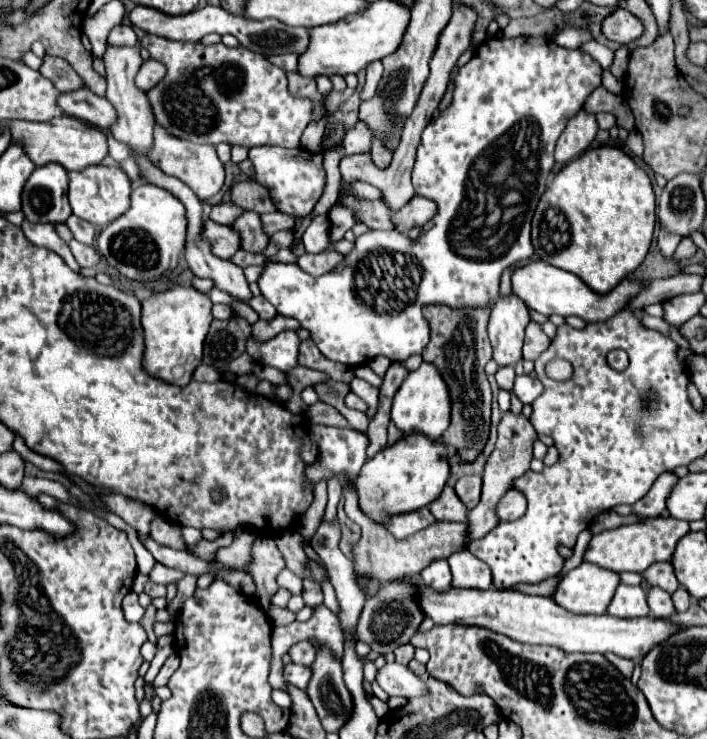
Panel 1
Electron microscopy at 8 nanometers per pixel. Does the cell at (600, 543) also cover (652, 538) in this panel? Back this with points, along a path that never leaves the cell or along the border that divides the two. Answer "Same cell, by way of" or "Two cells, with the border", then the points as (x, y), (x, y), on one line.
Same cell, by way of (625, 531)

